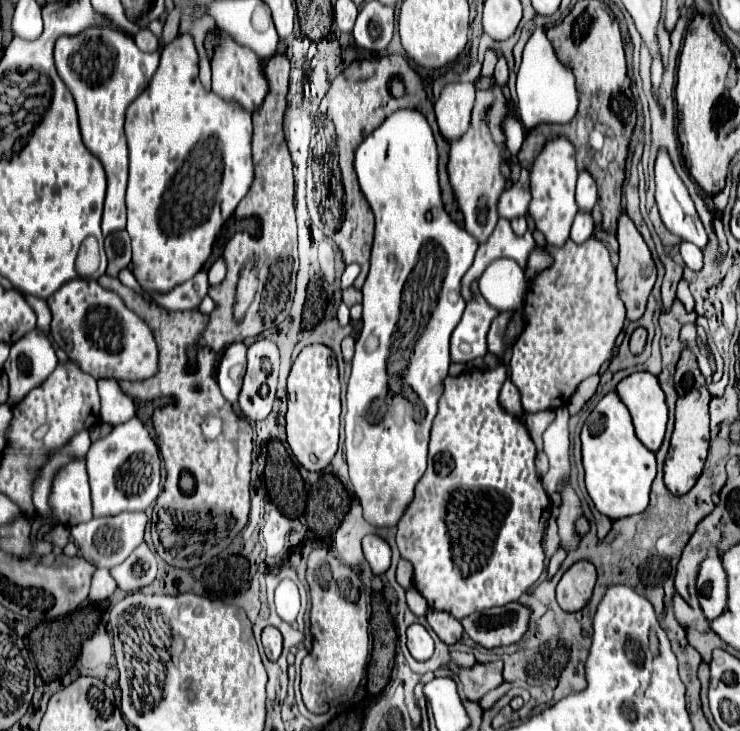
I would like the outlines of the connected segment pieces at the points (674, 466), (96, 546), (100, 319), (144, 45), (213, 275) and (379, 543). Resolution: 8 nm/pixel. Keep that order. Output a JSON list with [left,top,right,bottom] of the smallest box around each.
[[664,348,710,494],[70,512,146,568],[46,278,158,380],[134,30,158,52],[208,256,226,284],[362,534,392,574]]

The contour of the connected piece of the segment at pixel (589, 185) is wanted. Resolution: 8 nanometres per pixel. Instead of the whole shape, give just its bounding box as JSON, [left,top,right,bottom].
[576,170,596,212]

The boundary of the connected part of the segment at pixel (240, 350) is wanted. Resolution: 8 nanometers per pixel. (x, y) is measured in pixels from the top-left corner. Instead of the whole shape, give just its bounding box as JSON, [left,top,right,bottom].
[216,342,246,404]

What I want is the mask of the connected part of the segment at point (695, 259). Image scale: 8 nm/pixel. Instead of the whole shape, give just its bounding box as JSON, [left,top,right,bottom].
[680,242,702,272]

